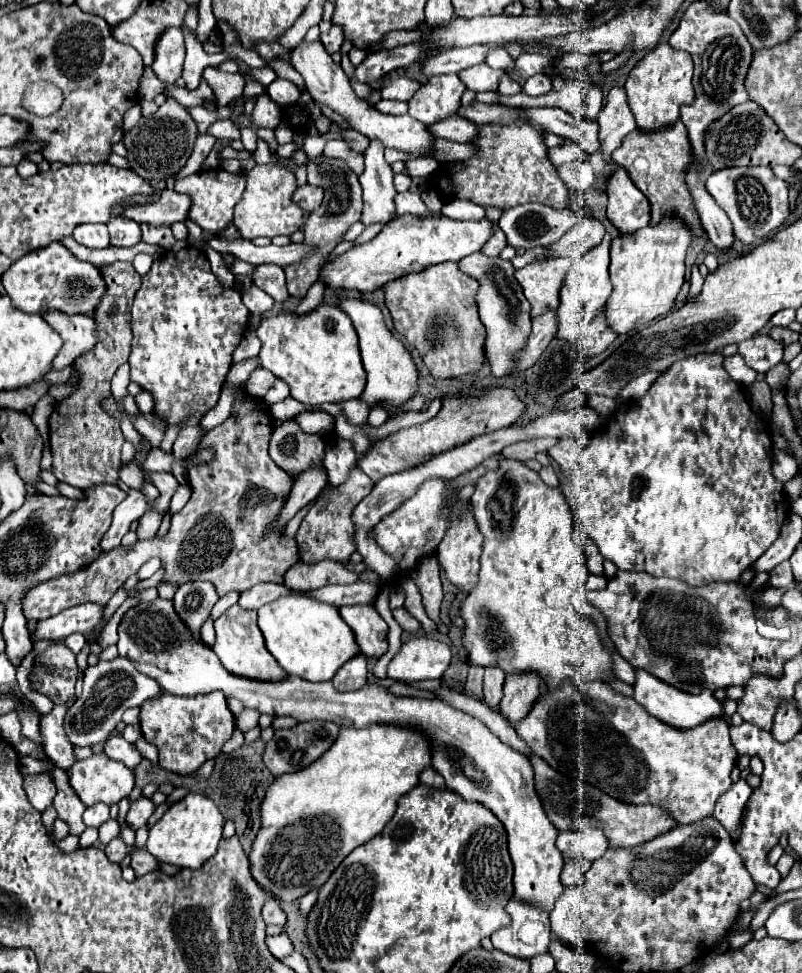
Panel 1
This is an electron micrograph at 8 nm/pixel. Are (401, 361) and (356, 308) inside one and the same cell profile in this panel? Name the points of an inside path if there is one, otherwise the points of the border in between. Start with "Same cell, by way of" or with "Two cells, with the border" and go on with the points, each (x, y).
Same cell, by way of (375, 333)

